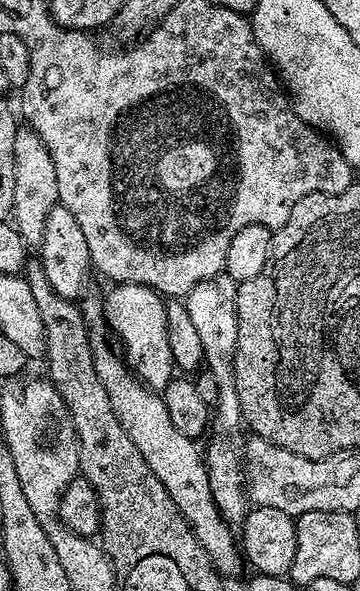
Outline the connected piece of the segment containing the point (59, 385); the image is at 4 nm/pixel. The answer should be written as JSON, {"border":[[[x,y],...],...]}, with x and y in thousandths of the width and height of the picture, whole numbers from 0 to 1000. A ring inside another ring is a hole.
{"border":[[[108,440],[75,445],[72,469],[122,548],[117,606],[133,611],[128,638],[172,670],[206,711],[222,753],[222,802],[261,826],[278,848],[272,910],[292,937],[311,931],[328,937],[328,931],[344,931],[344,917],[394,917],[378,904],[439,907],[433,890],[444,890],[444,883],[478,890],[472,883],[511,876],[511,870],[483,846],[472,846],[472,832],[461,832],[450,812],[417,799],[406,778],[394,778],[394,765],[372,758],[372,745],[350,738],[350,724],[339,724],[328,704],[317,704],[294,650],[272,643],[272,629],[261,624],[256,567],[233,541],[231,523],[203,506],[161,501],[161,494],[139,487],[139,474],[128,474],[128,460]]]}

